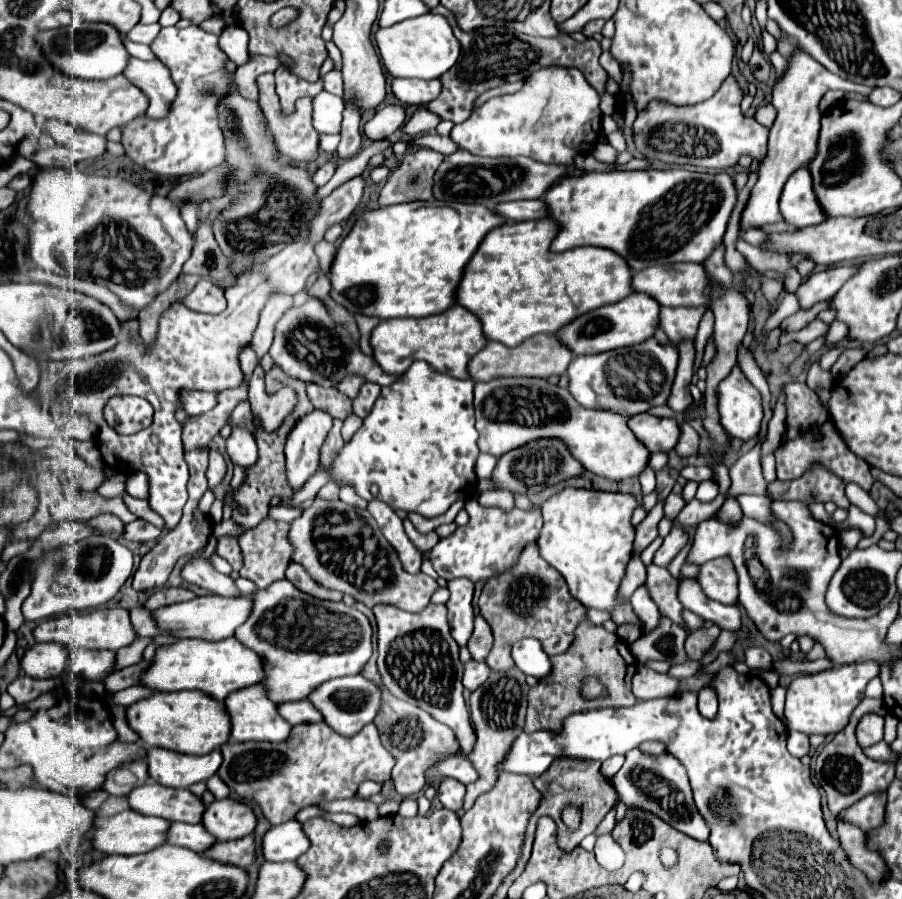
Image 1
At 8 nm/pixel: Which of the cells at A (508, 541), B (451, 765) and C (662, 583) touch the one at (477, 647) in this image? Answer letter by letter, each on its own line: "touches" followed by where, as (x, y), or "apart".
A: apart
B: apart
C: apart

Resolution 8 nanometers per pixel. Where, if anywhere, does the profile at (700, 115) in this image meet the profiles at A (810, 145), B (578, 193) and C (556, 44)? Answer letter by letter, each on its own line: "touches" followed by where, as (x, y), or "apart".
A: touches (767, 145)
B: touches (709, 170)
C: apart

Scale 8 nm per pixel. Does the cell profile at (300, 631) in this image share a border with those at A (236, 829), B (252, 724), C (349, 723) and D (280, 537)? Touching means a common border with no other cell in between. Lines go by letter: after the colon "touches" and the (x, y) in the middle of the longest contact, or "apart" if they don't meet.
A: apart
B: touches (267, 695)
C: touches (331, 679)
D: touches (271, 583)

